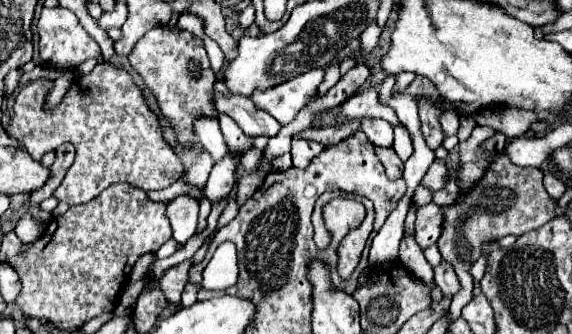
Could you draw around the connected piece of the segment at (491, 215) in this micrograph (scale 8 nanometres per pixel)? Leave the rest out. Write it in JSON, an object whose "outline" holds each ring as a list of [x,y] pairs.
{"outline":[[[498,154],[496,162],[488,168],[488,174],[478,182],[478,186],[464,198],[460,196],[454,206],[444,208],[446,220],[438,248],[442,258],[448,258],[448,262],[454,264],[462,290],[472,292],[474,280],[468,270],[480,258],[480,244],[484,240],[504,238],[508,234],[522,236],[524,232],[536,230],[554,218],[554,210],[556,204],[552,198],[548,198],[548,192],[542,184],[542,170],[512,166],[506,154]]]}

